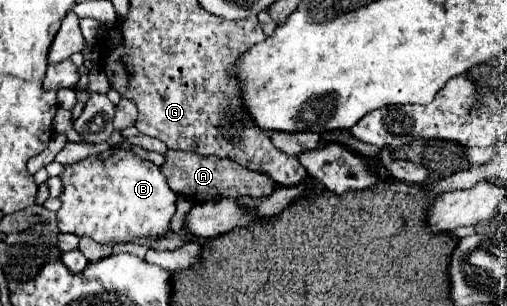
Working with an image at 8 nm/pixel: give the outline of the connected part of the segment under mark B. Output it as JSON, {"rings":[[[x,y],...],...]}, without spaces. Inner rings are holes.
{"rings":[[[108,148],[96,156],[88,156],[82,162],[66,166],[60,178],[64,184],[64,192],[60,196],[62,208],[56,214],[58,214],[58,228],[62,232],[70,232],[76,236],[90,236],[100,244],[110,244],[110,242],[126,244],[126,242],[136,242],[140,238],[158,240],[166,236],[166,232],[170,230],[170,220],[176,212],[178,198],[170,190],[166,178],[162,176],[162,170],[156,168],[150,160],[144,160],[130,150]]]}

